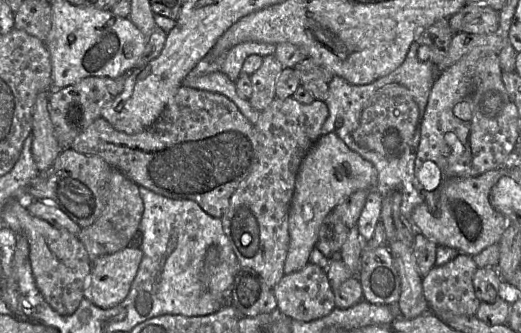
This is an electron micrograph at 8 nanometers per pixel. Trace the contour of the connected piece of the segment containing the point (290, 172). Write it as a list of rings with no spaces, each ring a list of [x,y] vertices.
[[[275,97],[271,102],[271,104],[261,112],[260,118],[255,124],[257,142],[258,142],[258,154],[259,154],[258,163],[255,169],[251,172],[251,174],[240,184],[240,186],[233,193],[233,195],[230,198],[229,207],[221,218],[224,232],[228,237],[228,240],[233,248],[233,251],[235,252],[235,255],[241,267],[250,268],[259,273],[263,278],[263,280],[265,281],[265,283],[271,288],[274,288],[285,274],[284,263],[289,247],[289,211],[295,190],[296,176],[303,158],[305,157],[309,149],[313,146],[313,144],[322,135],[321,128],[324,122],[326,121],[328,115],[329,115],[329,110],[324,101],[315,99],[312,103],[306,105],[298,102],[293,97],[288,97],[286,99],[279,99]]]

